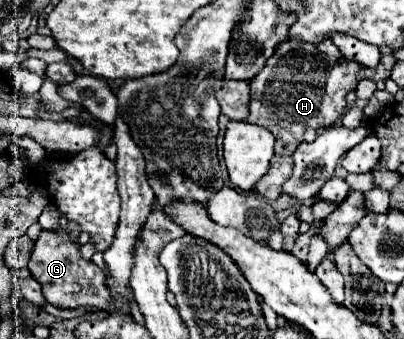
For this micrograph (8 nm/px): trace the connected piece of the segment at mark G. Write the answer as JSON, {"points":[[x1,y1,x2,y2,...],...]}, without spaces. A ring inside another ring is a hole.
{"points":[[65,230,41,232,39,240,33,246,27,268,31,276,41,284,41,292,45,300,51,302,53,306,59,306,59,308,77,308,85,304,101,306,101,308,113,306,111,290,107,288,107,280,105,280,105,272,97,268,97,264,81,258,75,238,71,238]]}

